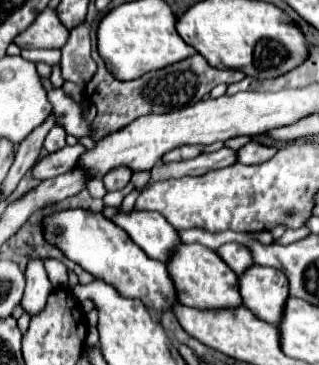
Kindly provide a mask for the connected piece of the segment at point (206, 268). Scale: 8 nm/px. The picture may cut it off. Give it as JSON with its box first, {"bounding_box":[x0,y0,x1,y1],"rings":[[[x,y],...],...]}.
{"bounding_box":[168,245,242,309],"rings":[[[182,245],[174,257],[170,257],[168,265],[170,277],[174,277],[174,285],[178,291],[178,299],[182,305],[194,309],[234,309],[242,305],[238,275],[214,253],[202,245]]]}

